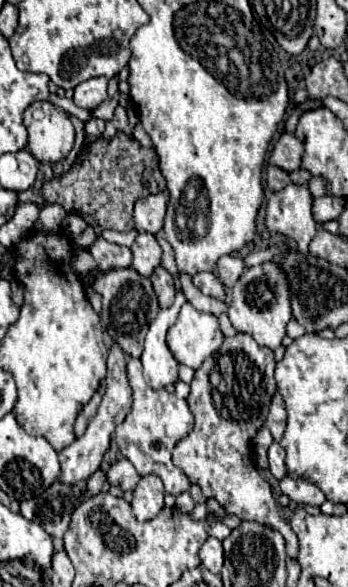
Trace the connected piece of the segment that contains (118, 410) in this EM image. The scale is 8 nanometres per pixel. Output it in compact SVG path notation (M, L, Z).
M113 345L109 359L107 359L107 377L105 377L105 395L103 401L97 409L97 415L89 421L85 433L81 437L77 437L69 447L65 447L59 453L59 463L61 463L61 477L59 481L65 485L77 485L87 481L99 467L103 461L103 455L109 449L109 441L111 441L111 433L115 431L117 423L121 423L125 419L125 415L129 413L131 407L131 389L127 383L127 375L125 375L125 355L119 349L119 345Z

